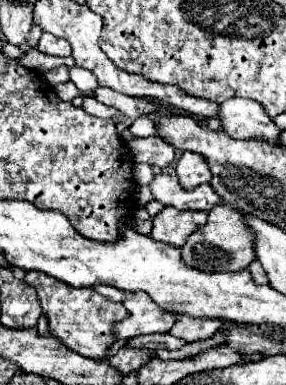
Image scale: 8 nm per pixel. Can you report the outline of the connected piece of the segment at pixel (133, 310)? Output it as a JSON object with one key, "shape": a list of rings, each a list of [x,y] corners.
{"shape":[[[133,292],[123,302],[129,316],[117,324],[113,324],[115,340],[127,340],[139,334],[153,334],[153,332],[169,332],[171,324],[175,322],[173,314],[163,312],[151,296],[145,292]]]}

